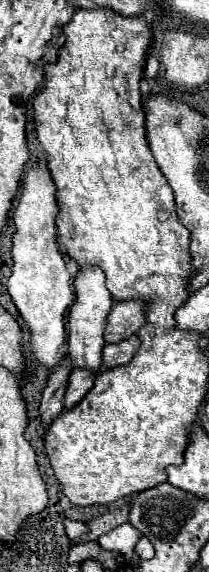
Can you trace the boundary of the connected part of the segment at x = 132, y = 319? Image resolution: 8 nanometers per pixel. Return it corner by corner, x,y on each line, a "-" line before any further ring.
131,300
131,302
115,304
107,316
105,342
113,344
131,338
139,330
139,326
143,326
143,322
145,318
143,318
141,302

